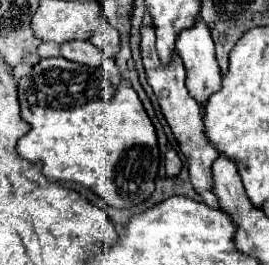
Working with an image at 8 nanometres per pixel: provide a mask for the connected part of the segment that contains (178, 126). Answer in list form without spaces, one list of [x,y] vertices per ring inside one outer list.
[[[143,27],[141,29],[141,57],[143,57],[143,65],[145,65],[145,73],[147,73],[147,83],[153,87],[157,99],[159,99],[159,107],[161,113],[165,115],[165,121],[169,123],[181,153],[187,159],[189,165],[189,175],[191,175],[191,183],[195,187],[197,193],[205,193],[211,191],[211,163],[219,157],[219,153],[215,151],[215,147],[211,147],[211,143],[207,143],[207,135],[203,135],[203,115],[201,115],[201,105],[189,95],[187,87],[185,87],[185,67],[183,61],[179,59],[179,55],[173,55],[173,61],[165,67],[159,61],[157,49],[155,49],[155,31],[153,27]]]

